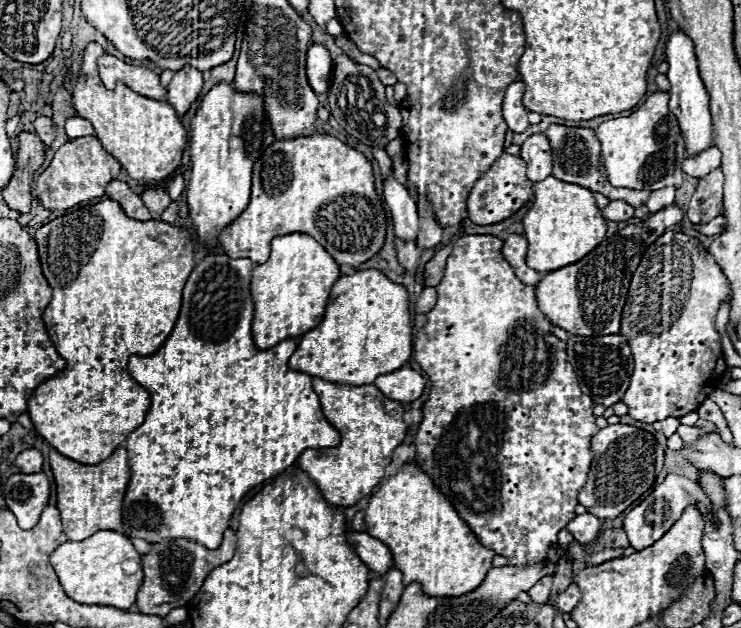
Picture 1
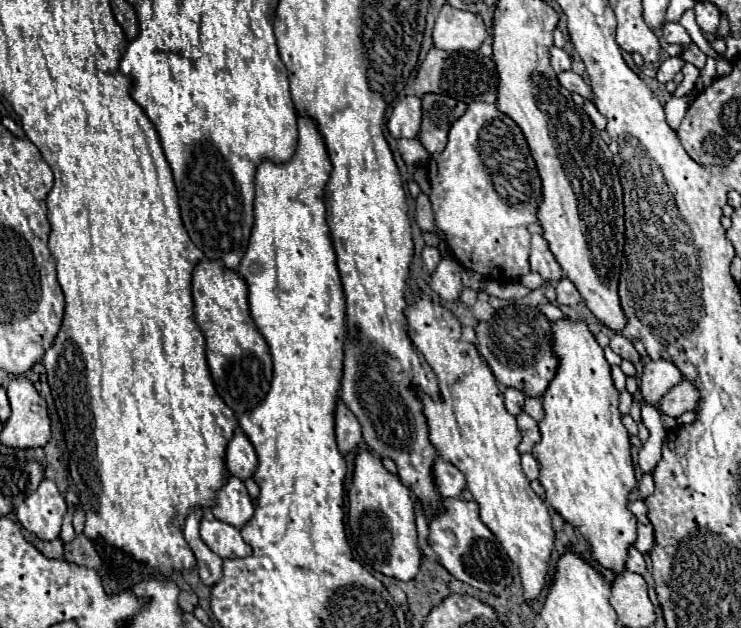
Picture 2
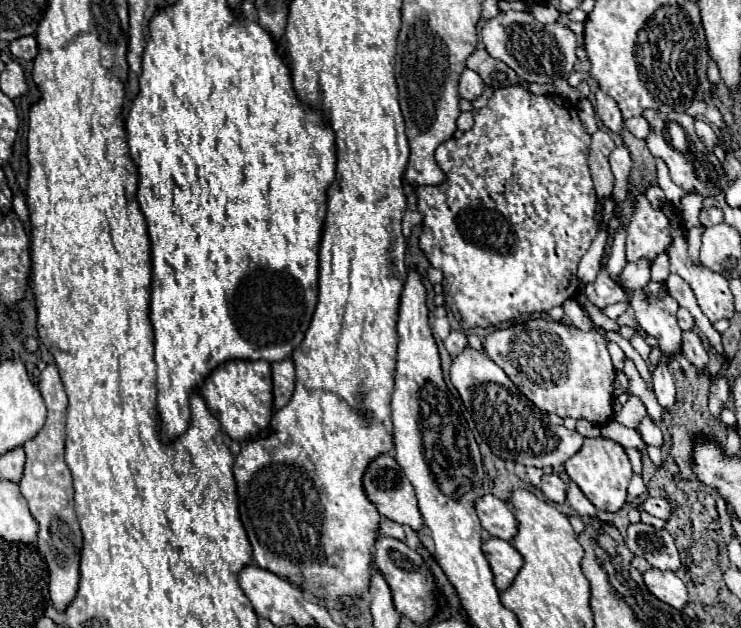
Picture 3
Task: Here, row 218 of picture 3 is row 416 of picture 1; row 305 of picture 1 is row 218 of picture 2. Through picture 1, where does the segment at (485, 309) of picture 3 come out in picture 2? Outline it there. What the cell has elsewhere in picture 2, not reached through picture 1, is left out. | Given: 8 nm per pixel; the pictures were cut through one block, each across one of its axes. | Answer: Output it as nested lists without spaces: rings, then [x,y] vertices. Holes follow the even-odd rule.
[[[472,102],[464,116],[452,124],[444,152],[432,156],[428,178],[432,186],[430,202],[436,216],[436,226],[446,234],[452,252],[464,268],[470,268],[492,280],[518,280],[522,274],[530,272],[530,232],[526,226],[536,222],[536,208],[542,200],[542,184],[532,156],[528,156],[528,144],[522,136],[522,130],[512,118],[504,116],[494,104]]]

